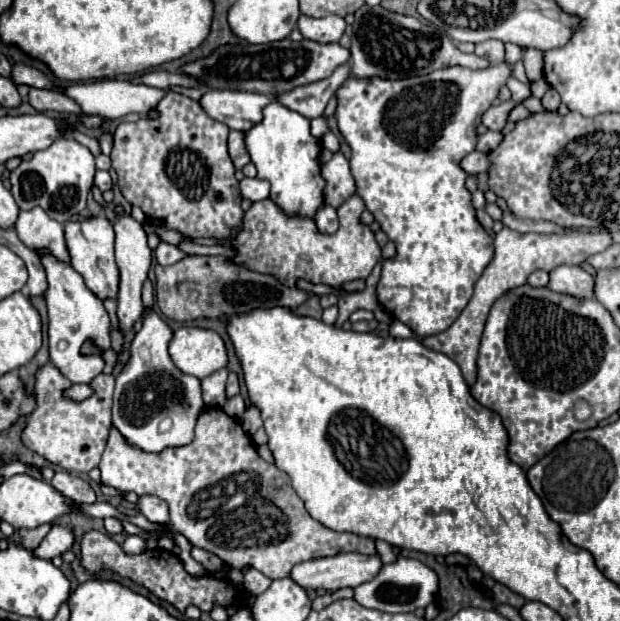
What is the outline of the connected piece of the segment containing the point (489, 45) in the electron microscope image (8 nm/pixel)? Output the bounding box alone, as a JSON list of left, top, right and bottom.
[476,39,504,63]

